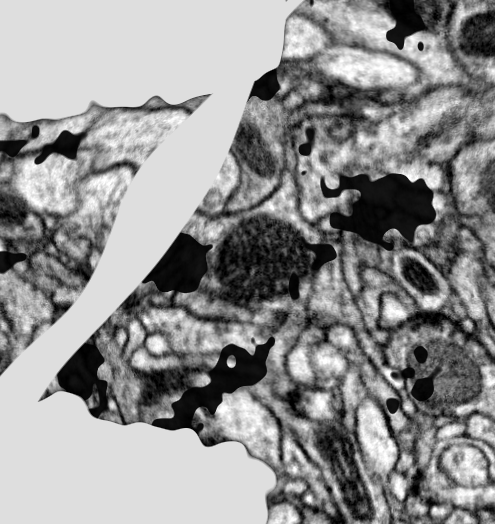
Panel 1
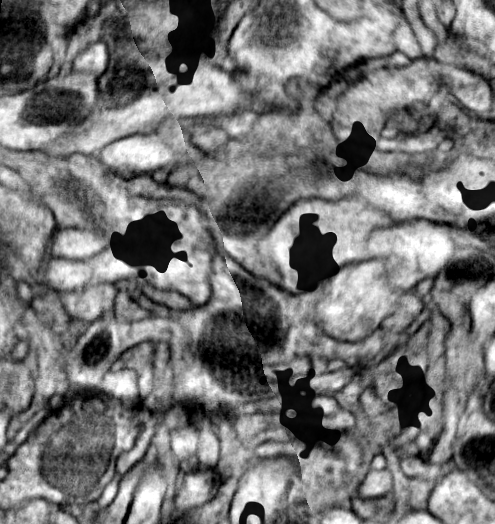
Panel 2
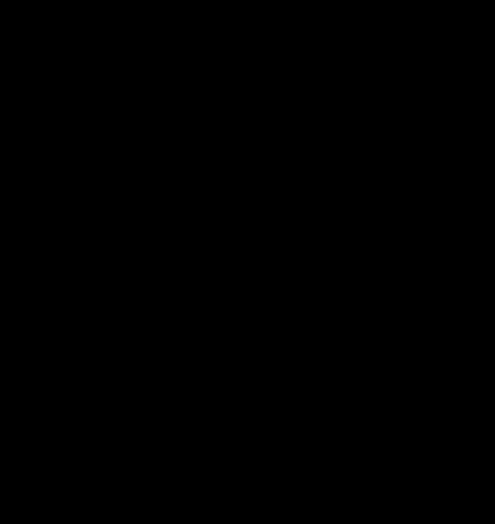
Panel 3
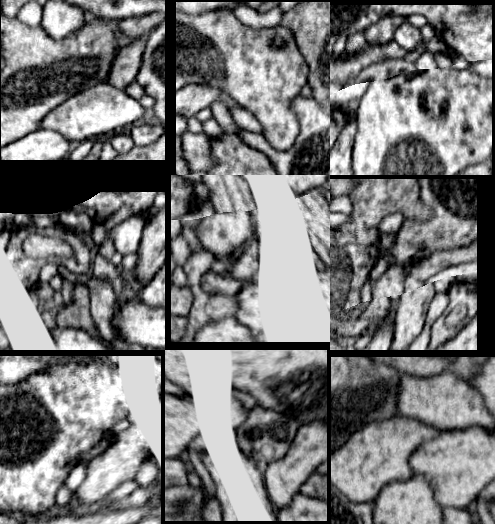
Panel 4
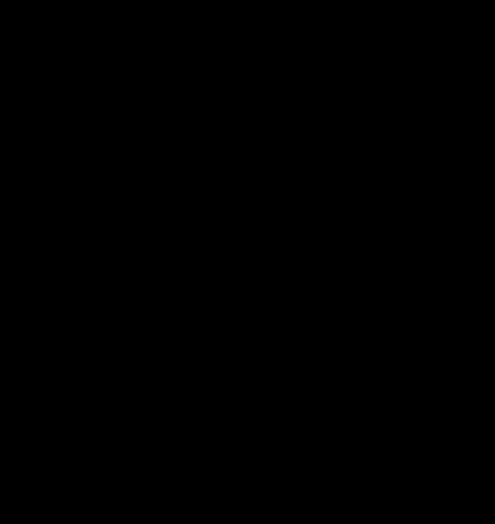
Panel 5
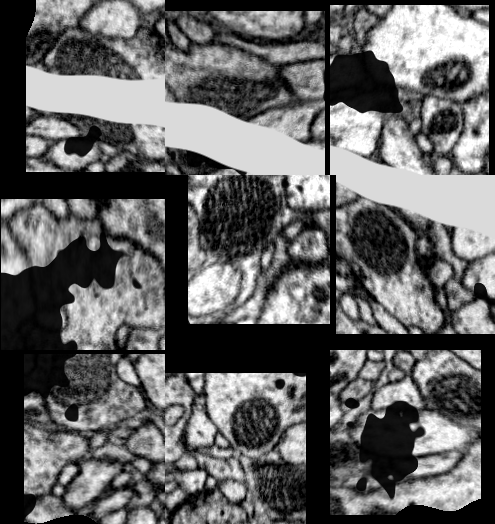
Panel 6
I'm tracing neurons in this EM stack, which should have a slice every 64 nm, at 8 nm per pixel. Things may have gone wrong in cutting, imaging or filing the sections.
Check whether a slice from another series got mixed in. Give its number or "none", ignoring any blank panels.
none

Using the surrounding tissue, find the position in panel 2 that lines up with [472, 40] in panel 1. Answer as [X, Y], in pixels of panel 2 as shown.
[75, 112]

